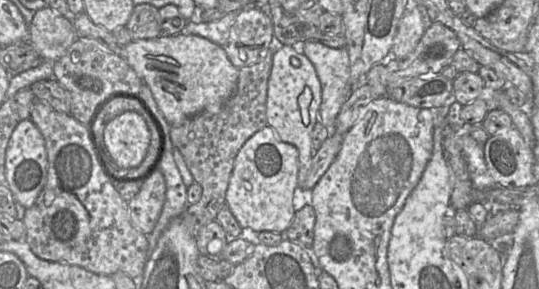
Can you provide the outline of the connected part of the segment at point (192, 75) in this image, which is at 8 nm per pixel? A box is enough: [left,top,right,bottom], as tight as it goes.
[119,33,239,126]

